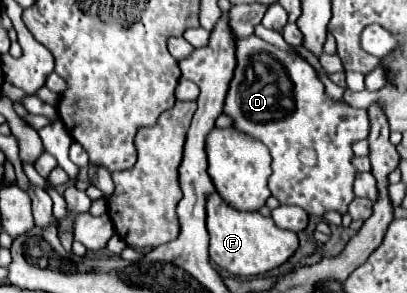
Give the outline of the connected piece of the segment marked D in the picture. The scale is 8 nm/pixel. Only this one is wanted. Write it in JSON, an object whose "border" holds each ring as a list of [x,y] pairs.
{"border":[[[257,35],[239,39],[237,69],[225,99],[225,115],[233,119],[233,129],[261,141],[269,149],[273,173],[269,175],[267,185],[281,205],[299,205],[309,215],[323,215],[323,211],[331,209],[347,213],[347,205],[355,199],[353,181],[357,173],[351,147],[355,141],[367,139],[371,123],[365,109],[355,109],[343,101],[329,99],[315,69],[307,61],[265,43]]]}

